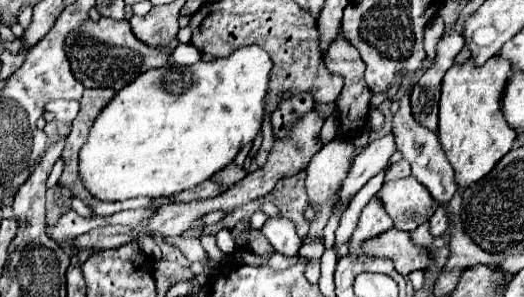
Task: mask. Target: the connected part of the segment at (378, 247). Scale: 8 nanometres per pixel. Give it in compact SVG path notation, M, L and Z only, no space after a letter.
M394 227L378 235L378 239L366 239L366 243L362 243L362 251L366 251L366 255L372 257L392 259L396 271L404 277L416 269L426 269L430 265L428 251L416 247L406 231Z

